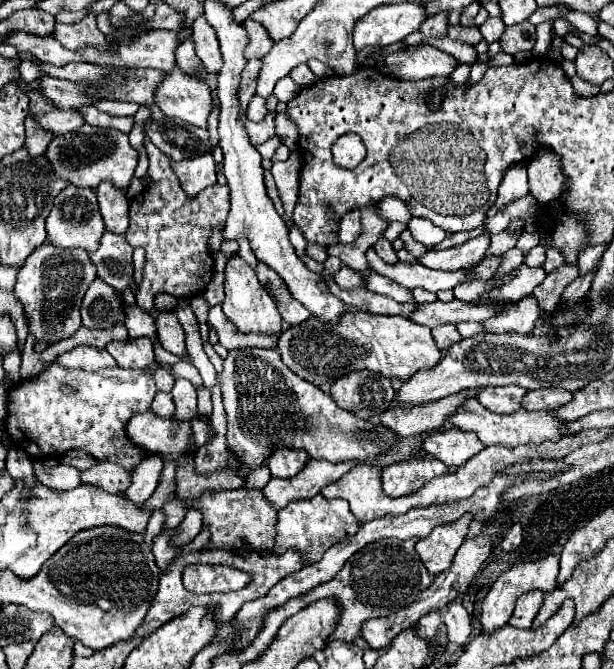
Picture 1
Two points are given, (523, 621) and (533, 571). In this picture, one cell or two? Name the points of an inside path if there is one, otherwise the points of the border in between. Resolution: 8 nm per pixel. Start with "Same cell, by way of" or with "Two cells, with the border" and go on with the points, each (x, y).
Two cells, with the border (509, 625), (509, 621), (512, 617), (516, 602), (518, 601), (518, 598), (522, 596), (522, 594), (527, 594), (532, 590), (541, 590), (545, 593)

